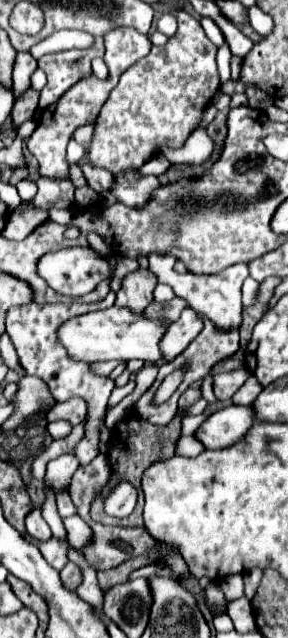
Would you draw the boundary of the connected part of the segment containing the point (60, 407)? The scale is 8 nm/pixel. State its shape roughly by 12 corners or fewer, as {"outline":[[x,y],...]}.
{"outline":[[71,398],[55,404],[47,420],[69,420],[73,426],[85,420],[87,402]]}

